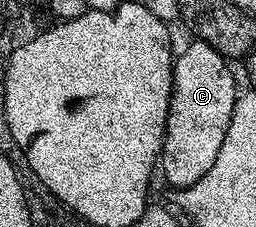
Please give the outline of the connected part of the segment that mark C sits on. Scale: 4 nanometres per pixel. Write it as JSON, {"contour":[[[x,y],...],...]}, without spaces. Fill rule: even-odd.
{"contour":[[[193,39],[186,52],[175,57],[172,65],[172,97],[166,118],[164,141],[158,157],[158,172],[173,190],[189,188],[214,166],[226,130],[234,114],[238,89],[229,61],[205,40]]]}

